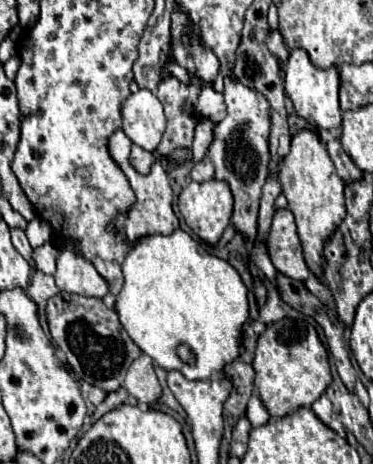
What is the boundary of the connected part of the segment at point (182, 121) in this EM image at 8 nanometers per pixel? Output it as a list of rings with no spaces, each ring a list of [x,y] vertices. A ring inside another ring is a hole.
[[[174,75],[160,81],[154,95],[162,101],[164,113],[166,113],[166,131],[158,145],[158,155],[170,157],[174,149],[190,149],[194,141],[196,125],[200,123],[202,115],[196,111],[196,101],[200,97],[202,87],[206,87],[204,81],[198,81],[198,77],[190,75],[190,83],[182,83]]]

